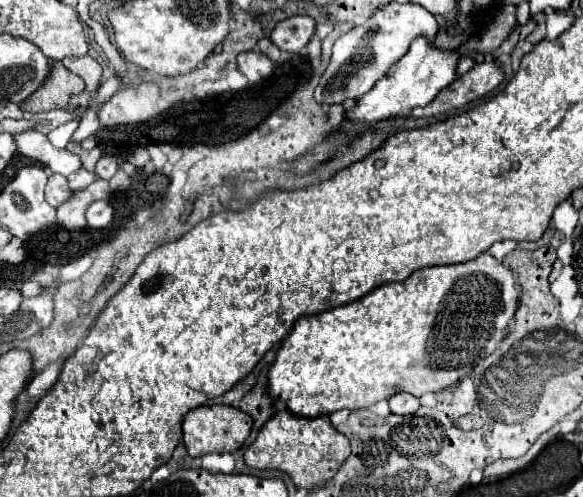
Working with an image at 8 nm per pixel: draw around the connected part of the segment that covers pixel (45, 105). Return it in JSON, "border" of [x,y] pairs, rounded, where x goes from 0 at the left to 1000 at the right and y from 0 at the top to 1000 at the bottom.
{"border":[[[93,125],[86,157],[69,173],[55,193],[38,205],[38,221],[45,225],[82,225],[93,217],[117,217],[120,197],[144,185],[144,161],[127,145],[113,141],[106,125]]]}

